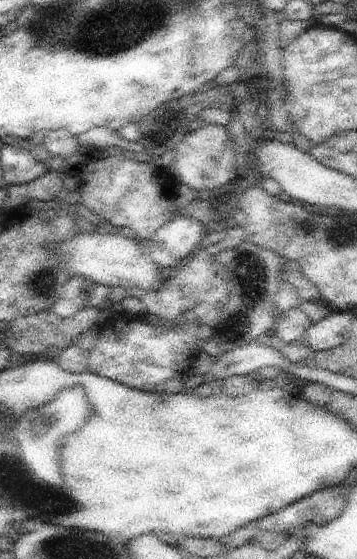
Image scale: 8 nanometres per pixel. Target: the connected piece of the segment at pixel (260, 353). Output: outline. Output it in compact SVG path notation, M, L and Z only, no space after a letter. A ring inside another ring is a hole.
M257 340L225 352L214 360L210 373L217 380L244 374L245 376L265 368L281 366L283 353L275 349L267 340Z

